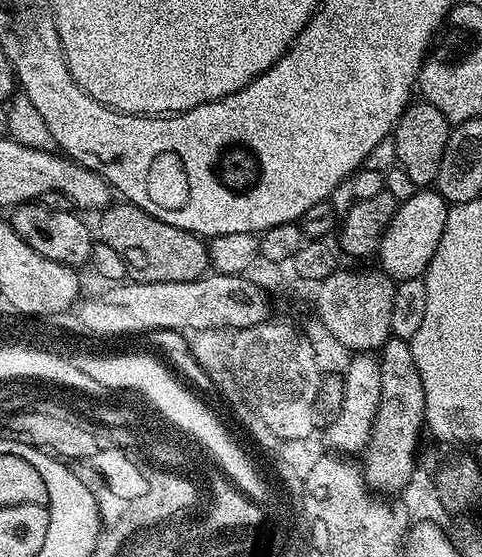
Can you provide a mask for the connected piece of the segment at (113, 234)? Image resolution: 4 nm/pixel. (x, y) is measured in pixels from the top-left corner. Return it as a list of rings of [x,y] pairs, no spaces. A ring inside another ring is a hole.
[[[118,200],[101,211],[99,218],[100,241],[120,255],[133,281],[191,282],[211,269],[207,243],[199,235],[164,224],[164,220],[144,212],[144,208]]]

